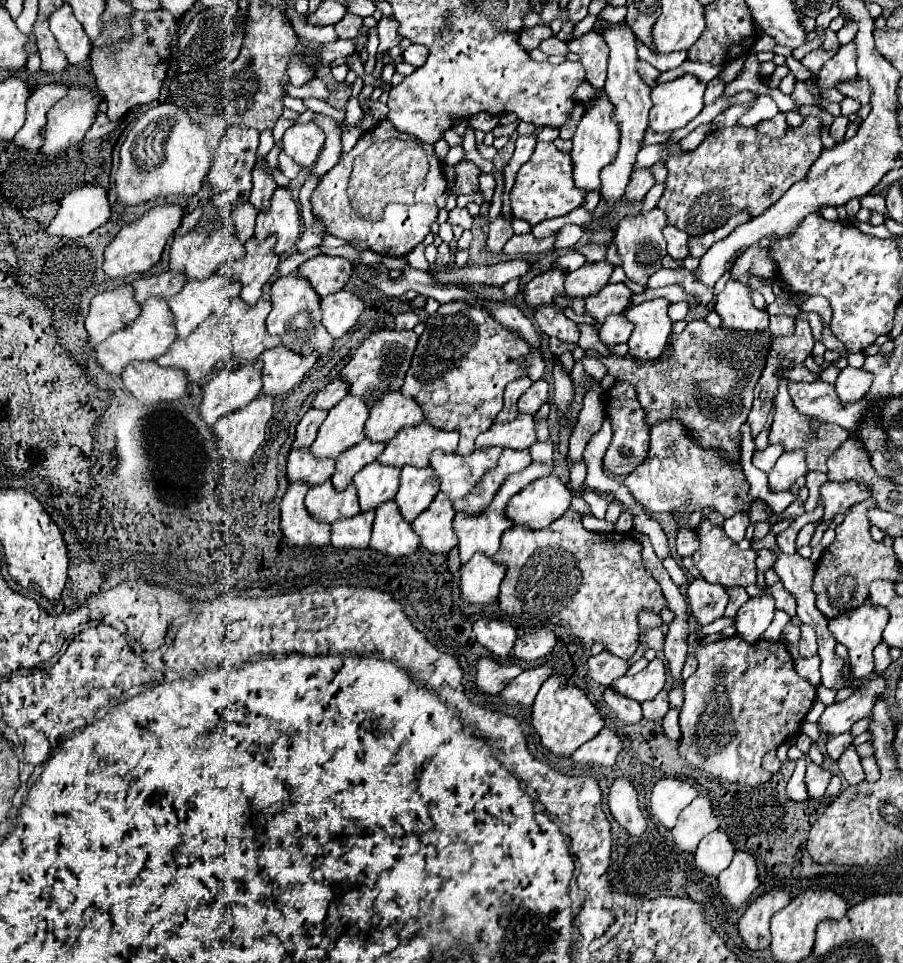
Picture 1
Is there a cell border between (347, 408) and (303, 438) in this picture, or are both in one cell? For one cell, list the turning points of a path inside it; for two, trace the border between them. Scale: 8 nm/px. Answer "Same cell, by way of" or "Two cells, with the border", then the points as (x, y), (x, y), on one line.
Two cells, with the border (310, 447), (312, 446), (312, 443), (314, 443), (314, 441), (316, 440), (319, 428), (323, 425), (323, 422), (326, 420), (328, 412)

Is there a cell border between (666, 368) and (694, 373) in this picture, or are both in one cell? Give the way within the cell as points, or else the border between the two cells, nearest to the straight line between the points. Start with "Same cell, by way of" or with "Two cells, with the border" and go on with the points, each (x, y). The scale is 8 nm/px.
Same cell, by way of (680, 369)

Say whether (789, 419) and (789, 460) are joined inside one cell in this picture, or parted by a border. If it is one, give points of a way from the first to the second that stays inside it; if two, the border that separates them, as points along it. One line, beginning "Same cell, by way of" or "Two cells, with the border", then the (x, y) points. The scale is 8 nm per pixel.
Two cells, with the border (785, 450), (795, 451), (798, 449), (805, 449), (806, 463), (809, 472)

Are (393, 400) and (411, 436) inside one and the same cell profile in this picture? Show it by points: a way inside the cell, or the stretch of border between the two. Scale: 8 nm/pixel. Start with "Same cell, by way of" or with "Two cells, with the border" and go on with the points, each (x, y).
Two cells, with the border (387, 444), (393, 441), (396, 433), (399, 433), (403, 428), (419, 425), (425, 420)

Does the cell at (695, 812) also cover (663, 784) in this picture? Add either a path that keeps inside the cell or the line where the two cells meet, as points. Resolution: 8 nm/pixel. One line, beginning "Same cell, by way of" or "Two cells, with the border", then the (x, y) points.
Two cells, with the border (671, 830), (674, 828), (674, 825), (678, 820), (678, 815), (682, 813), (682, 811), (688, 805), (690, 805), (690, 803), (699, 794)

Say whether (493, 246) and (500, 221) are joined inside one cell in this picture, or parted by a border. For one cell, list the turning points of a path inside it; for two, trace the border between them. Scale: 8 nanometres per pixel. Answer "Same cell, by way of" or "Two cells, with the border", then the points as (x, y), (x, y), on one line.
Same cell, by way of (494, 234)

